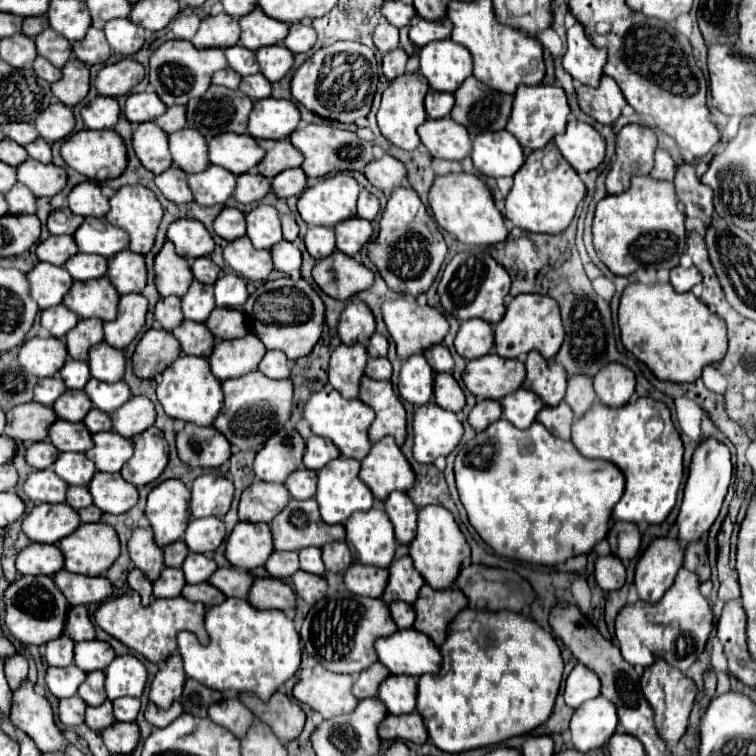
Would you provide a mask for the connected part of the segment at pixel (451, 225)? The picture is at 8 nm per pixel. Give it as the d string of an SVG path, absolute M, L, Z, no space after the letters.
M450 172L444 176L436 176L428 192L428 202L436 222L464 244L488 246L488 244L502 242L508 236L508 230L504 226L504 216L494 206L490 190L474 174Z

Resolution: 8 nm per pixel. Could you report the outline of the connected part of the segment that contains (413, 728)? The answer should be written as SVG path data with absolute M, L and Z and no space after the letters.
M410 712L402 716L388 714L384 722L380 724L378 734L384 740L404 740L404 742L414 742L414 744L424 744L428 740L424 720L418 712Z

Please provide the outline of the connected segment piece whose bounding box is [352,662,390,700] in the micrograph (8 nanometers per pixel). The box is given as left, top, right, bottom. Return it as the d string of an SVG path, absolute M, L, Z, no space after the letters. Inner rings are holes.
M376 662L372 664L370 668L366 668L364 672L360 672L356 676L356 682L354 682L354 688L352 688L352 694L358 698L358 700L364 700L364 698L372 698L378 694L378 686L384 678L390 676L390 670Z

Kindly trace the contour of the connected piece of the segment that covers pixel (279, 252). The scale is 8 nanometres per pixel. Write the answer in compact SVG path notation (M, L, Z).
M280 240L278 244L272 246L272 258L274 258L274 268L290 274L294 270L300 270L302 264L302 252L296 248L296 244L288 242L288 240Z

